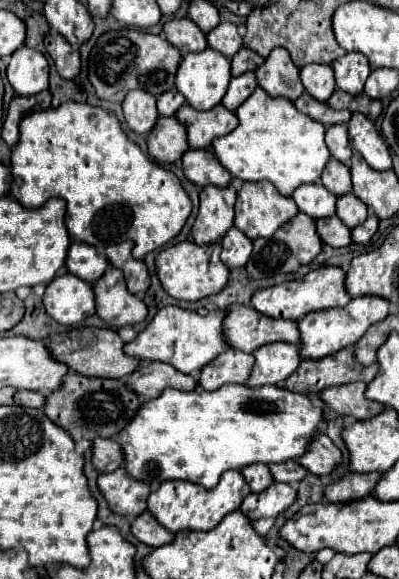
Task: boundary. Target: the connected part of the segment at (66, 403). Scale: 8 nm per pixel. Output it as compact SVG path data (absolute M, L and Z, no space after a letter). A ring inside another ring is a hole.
M67 372L57 390L45 398L45 414L63 428L73 440L95 440L95 438L115 438L123 426L135 416L141 406L141 398L129 390L121 380L103 380L103 378L85 378L77 372Z

